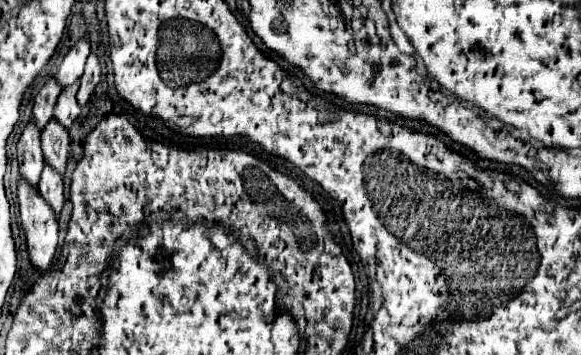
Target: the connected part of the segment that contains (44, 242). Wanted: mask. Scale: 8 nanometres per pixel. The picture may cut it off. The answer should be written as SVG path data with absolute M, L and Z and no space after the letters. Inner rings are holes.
M23 179L17 183L21 227L27 237L27 251L37 273L49 271L57 249L57 221L51 207Z

